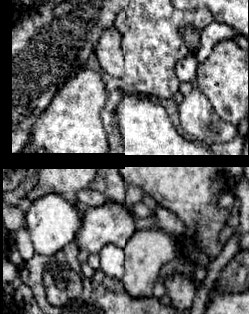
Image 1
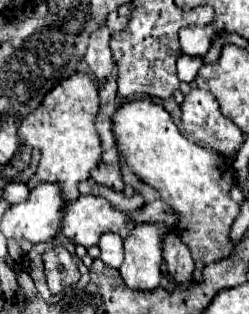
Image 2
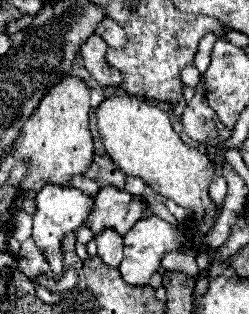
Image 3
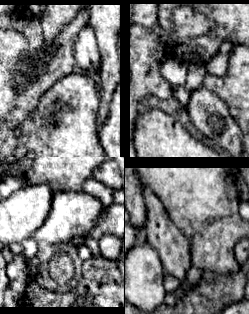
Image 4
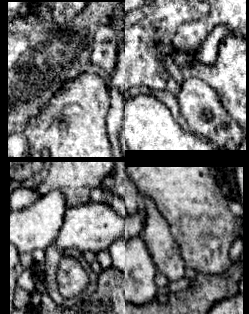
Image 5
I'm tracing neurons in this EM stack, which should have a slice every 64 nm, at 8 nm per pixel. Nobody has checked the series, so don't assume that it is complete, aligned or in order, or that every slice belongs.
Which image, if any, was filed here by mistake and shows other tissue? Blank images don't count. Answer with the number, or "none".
none

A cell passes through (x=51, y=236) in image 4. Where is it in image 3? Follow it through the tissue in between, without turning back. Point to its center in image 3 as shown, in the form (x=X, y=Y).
(x=112, y=208)

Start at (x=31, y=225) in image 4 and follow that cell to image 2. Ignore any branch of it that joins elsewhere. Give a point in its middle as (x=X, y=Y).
(x=37, y=219)

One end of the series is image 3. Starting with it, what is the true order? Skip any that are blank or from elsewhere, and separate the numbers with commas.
3, 1, 2, 5, 4

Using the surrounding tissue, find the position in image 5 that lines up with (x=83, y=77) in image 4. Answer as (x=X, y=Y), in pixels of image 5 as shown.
(x=96, y=73)

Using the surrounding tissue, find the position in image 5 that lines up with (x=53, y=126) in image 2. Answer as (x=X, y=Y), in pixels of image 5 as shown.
(x=61, y=127)

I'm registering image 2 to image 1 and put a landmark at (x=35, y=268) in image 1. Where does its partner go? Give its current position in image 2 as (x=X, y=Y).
(x=32, y=256)

